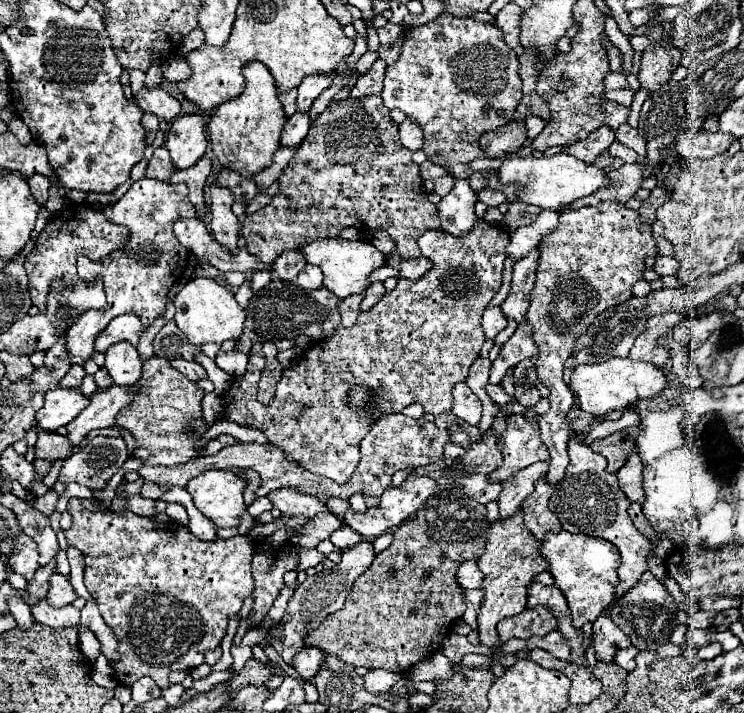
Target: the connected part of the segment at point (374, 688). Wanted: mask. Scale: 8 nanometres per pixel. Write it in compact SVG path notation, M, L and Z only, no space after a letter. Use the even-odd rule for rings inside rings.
M378 668L378 670L370 670L370 672L364 676L364 686L366 686L366 690L370 690L372 694L384 694L384 692L390 692L392 686L398 684L402 678L406 678L406 674Z

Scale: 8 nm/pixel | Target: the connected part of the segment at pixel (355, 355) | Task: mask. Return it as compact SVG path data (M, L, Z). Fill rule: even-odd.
M478 220L472 232L464 238L456 238L442 230L424 232L420 236L418 246L422 250L422 256L430 258L434 264L434 268L428 274L424 274L424 278L416 282L400 278L396 290L386 292L384 298L372 310L360 312L360 318L354 326L336 326L330 338L314 342L302 354L296 366L284 370L284 376L278 382L274 402L270 406L262 406L256 400L258 380L266 366L266 358L264 354L250 354L246 374L234 378L228 390L222 394L222 420L258 428L266 434L270 444L284 450L288 460L298 462L306 470L326 476L338 484L348 482L360 460L360 440L370 432L370 426L376 420L380 420L386 414L400 412L412 402L422 404L424 410L434 416L452 408L452 388L458 382L466 382L470 366L480 356L480 348L486 340L484 332L480 330L480 318L484 308L500 290L502 264L506 258L508 242L510 236L502 228L490 226L484 220ZM356 386L364 386L370 394L368 408L354 408L350 404L350 394L354 394Z

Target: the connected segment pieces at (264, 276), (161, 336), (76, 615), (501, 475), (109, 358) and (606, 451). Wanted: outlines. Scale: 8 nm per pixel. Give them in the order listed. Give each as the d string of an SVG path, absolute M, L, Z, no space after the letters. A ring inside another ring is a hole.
M256 272L256 274L252 274L252 278L250 278L250 288L252 290L260 290L260 288L264 288L264 284L268 282L268 280L272 280L272 272Z
M168 322L154 338L154 352L166 360L194 360L194 354L200 354L200 346L190 344L184 332L180 332L174 322Z
M40 600L36 606L30 608L32 616L36 622L40 624L48 624L48 626L76 626L80 629L80 610L70 606L64 608L56 608L56 606L48 606L46 600Z
M522 414L506 418L506 432L496 442L502 452L502 464L488 474L488 482L506 482L518 470L548 460L548 450L540 442L540 428L536 420L528 420Z
M118 342L106 354L106 370L118 386L134 386L142 374L142 360L128 342Z
M626 428L620 430L612 436L606 436L602 440L594 440L590 444L590 450L596 454L602 454L608 462L608 472L616 472L620 470L620 466L626 462L628 454L636 450L636 436L638 436L638 428Z

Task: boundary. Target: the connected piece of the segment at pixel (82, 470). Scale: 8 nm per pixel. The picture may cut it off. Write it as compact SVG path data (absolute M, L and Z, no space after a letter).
M98 436L62 462L58 480L64 484L78 482L90 490L104 490L126 458L128 450L122 438Z

